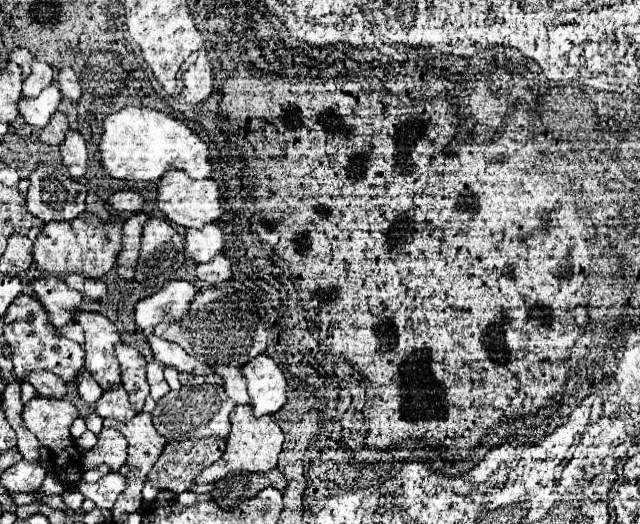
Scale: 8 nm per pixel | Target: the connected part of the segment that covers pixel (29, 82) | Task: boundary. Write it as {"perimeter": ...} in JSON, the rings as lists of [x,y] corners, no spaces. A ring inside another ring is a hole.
{"perimeter":[[[32,60],[30,64],[32,72],[30,76],[24,80],[22,84],[22,94],[28,96],[28,98],[34,98],[38,96],[46,86],[50,86],[54,82],[54,70],[46,64],[46,62],[40,62],[40,60]]]}

